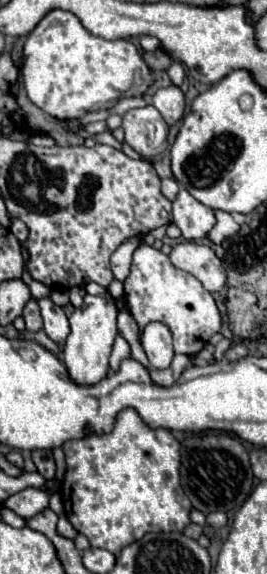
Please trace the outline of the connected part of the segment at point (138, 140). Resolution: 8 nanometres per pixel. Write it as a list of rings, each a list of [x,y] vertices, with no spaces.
[[[153,104],[135,108],[135,110],[129,110],[127,114],[123,114],[125,142],[135,152],[139,152],[143,158],[151,158],[151,156],[157,156],[159,152],[163,152],[163,148],[151,148],[147,144],[147,124],[153,120],[161,120],[161,114]]]

